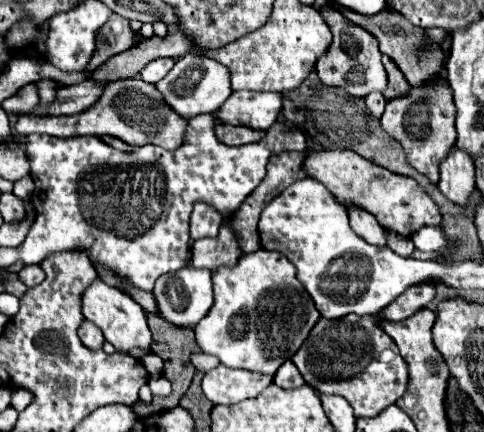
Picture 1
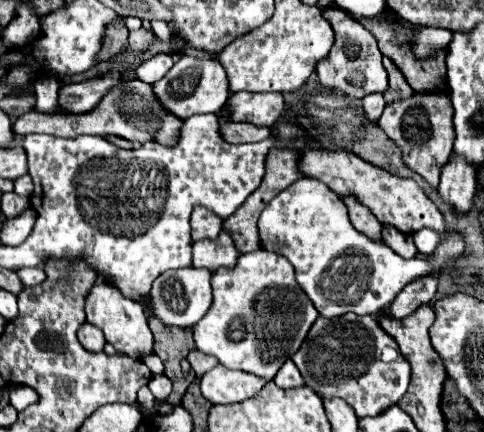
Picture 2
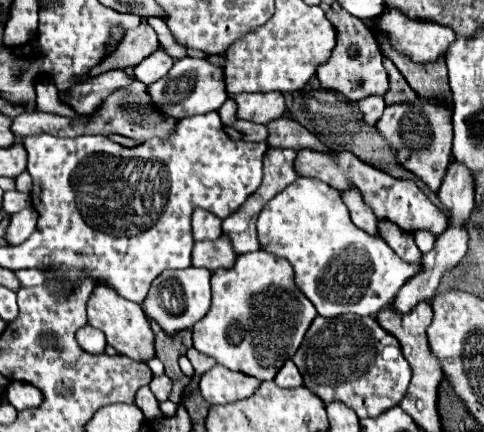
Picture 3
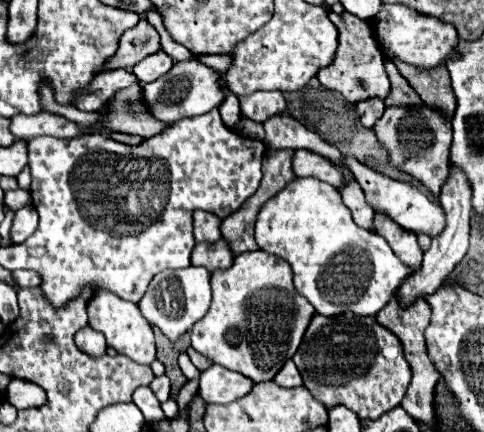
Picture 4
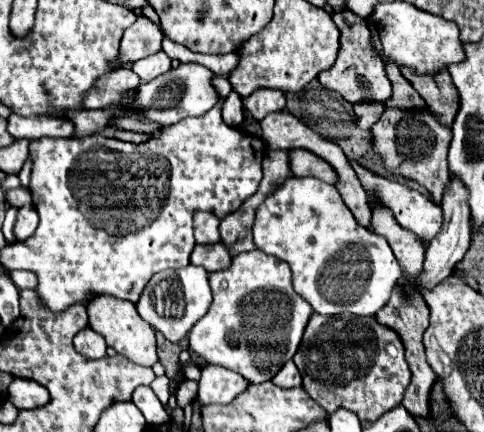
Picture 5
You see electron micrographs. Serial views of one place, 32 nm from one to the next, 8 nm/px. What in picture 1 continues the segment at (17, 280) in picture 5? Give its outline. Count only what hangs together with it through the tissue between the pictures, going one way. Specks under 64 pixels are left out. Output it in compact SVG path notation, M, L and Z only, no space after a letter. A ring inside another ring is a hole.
M24 266L18 272L18 276L20 276L20 280L24 280L24 284L28 288L32 288L32 286L38 286L44 280L44 270L40 266Z

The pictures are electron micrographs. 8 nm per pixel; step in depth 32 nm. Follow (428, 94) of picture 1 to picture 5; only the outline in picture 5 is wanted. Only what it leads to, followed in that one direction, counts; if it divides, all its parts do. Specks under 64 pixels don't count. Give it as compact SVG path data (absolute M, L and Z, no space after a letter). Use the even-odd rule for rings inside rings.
M386 108L382 118L372 126L372 150L382 158L384 168L396 172L396 176L408 178L424 186L432 200L440 204L444 188L448 186L450 172L448 172L448 146L452 140L452 132L436 120L436 116L428 110L422 112L408 112L408 110L392 110Z

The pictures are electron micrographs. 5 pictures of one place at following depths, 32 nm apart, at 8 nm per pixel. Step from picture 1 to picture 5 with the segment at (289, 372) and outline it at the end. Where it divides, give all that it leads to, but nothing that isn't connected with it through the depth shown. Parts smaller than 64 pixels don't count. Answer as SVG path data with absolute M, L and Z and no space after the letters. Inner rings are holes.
M290 360L282 366L282 370L272 378L272 382L280 388L294 388L294 386L302 386L302 376L296 368L296 364Z

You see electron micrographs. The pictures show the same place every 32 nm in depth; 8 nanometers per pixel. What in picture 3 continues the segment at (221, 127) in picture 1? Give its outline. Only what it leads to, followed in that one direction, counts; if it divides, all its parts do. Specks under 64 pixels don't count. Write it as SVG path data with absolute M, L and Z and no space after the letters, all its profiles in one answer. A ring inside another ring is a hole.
M237 120L232 126L224 126L224 129L234 140L261 142L265 141L268 136L265 125L256 124L247 120Z

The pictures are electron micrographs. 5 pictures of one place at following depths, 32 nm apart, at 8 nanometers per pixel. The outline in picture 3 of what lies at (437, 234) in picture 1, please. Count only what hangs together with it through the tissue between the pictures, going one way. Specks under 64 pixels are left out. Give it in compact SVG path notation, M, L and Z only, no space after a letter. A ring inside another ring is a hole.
M416 232L414 238L416 238L416 244L418 244L418 248L420 248L422 252L428 252L428 248L432 248L432 244L434 244L434 240L436 240L436 236L430 234L430 232Z

